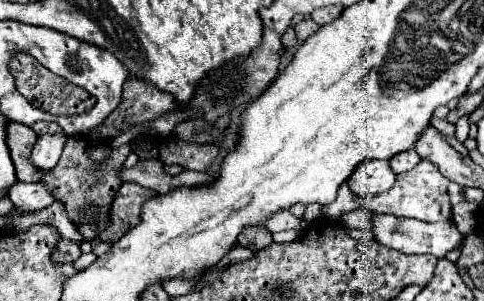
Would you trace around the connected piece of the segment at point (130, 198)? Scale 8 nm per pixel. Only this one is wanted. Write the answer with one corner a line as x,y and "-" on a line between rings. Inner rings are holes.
124,182
110,206
110,226
98,234
98,240
108,244
118,242
130,228
140,222
142,204
154,196
156,192
150,192
148,188
140,188
134,182

